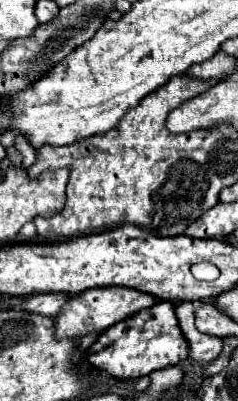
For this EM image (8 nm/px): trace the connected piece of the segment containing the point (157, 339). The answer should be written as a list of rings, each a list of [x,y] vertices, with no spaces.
[[[161,301],[103,331],[97,341],[83,353],[83,361],[93,369],[127,381],[139,379],[143,375],[149,375],[151,371],[165,369],[169,365],[177,365],[179,361],[187,359],[187,355],[189,347],[175,317],[175,305],[169,301]]]

